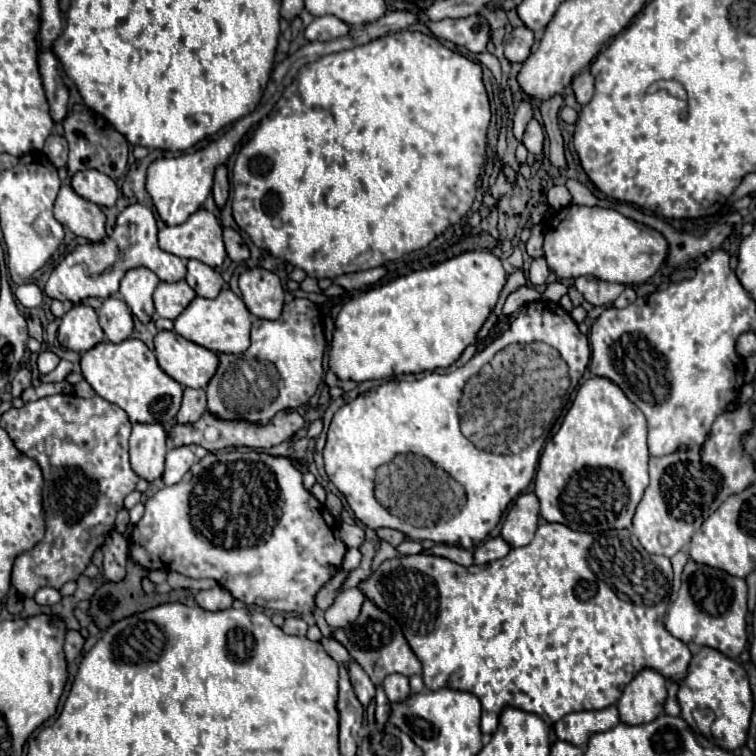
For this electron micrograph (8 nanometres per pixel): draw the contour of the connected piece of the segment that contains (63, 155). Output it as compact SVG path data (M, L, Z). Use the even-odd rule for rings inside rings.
M52 134L48 137L42 149L44 155L48 155L49 161L56 167L66 166L68 159L68 144L63 136Z

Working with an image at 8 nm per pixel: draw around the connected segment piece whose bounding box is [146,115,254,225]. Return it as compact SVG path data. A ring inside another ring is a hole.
M248 115L242 117L238 123L232 125L232 129L222 135L222 139L210 141L208 147L198 149L194 153L184 153L178 157L170 159L158 159L148 167L148 179L146 179L146 189L156 205L156 211L160 219L166 225L180 225L184 223L194 211L198 211L206 197L212 191L212 181L214 181L214 171L216 167L224 165L228 157L234 153L234 147L242 141L242 137L254 127L254 123L248 123Z

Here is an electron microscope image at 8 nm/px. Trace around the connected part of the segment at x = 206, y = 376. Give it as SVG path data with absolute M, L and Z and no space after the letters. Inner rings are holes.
M158 331L154 353L164 373L192 389L204 389L218 367L218 355L214 351L186 341L176 331Z

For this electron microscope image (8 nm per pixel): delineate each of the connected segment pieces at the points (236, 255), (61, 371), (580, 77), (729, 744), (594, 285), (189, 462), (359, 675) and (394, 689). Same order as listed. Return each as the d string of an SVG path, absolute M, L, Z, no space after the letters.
M224 229L224 243L226 243L226 253L232 261L242 263L250 257L250 251L246 247L246 243L242 241L242 237L238 235L238 231L234 229Z
M60 361L58 363L58 367L52 371L52 373L48 373L46 377L42 377L42 381L44 383L56 383L56 381L64 381L72 371L76 369L76 365L74 363L70 363L70 361Z
M584 69L582 73L578 73L574 77L572 87L574 87L574 93L576 93L578 103L580 105L586 105L592 99L592 95L594 95L594 77L592 77L592 73L588 69Z
M702 647L692 657L690 671L686 679L680 683L678 703L682 709L682 719L690 727L694 727L694 721L692 721L694 709L710 709L714 713L714 723L712 723L710 733L718 747L726 751L736 751L744 747L746 737L748 737L750 715L752 715L752 691L750 691L748 675L738 661L732 661L720 651L714 651L710 647Z
M578 277L574 285L584 295L584 299L592 305L612 305L614 299L624 289L624 285L620 283L608 283L596 277Z
M178 447L168 451L162 481L166 485L176 485L192 465L194 465L194 453L190 451L190 447Z
M350 663L348 667L348 673L350 673L350 681L352 681L352 687L356 691L356 697L358 701L368 707L374 699L374 683L370 681L370 677L362 671L362 667L358 667L358 663Z
M400 673L388 675L382 685L384 685L384 691L386 691L386 695L388 695L390 701L394 701L394 699L406 699L406 695L410 693L408 677L400 675Z

